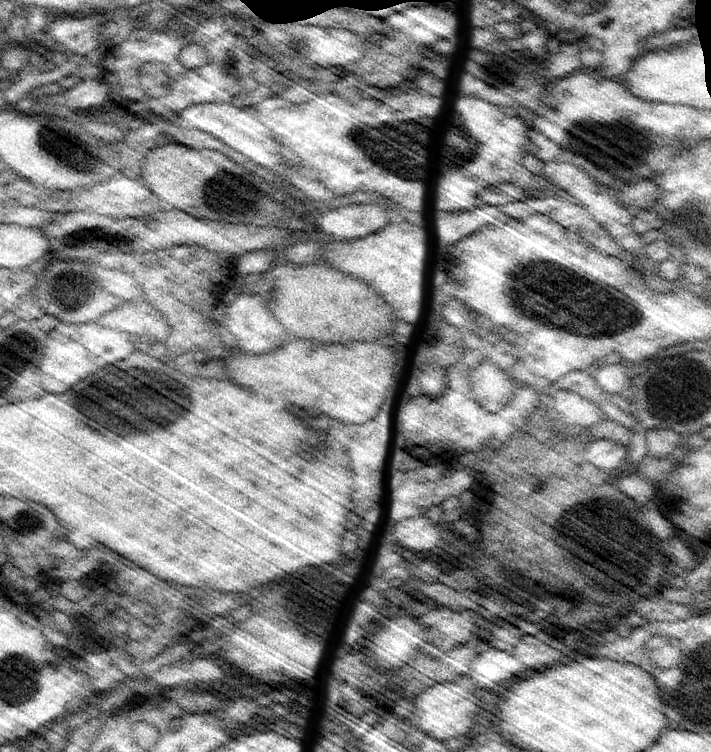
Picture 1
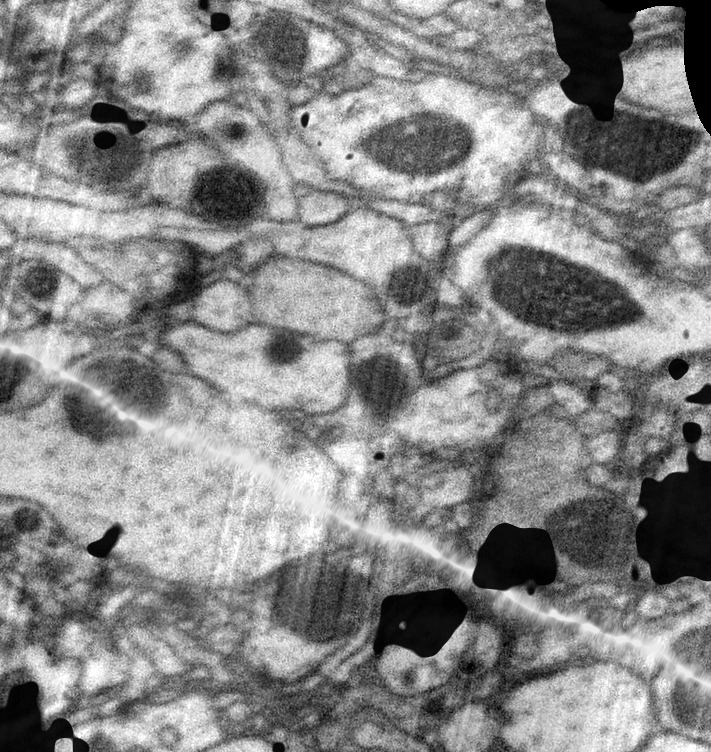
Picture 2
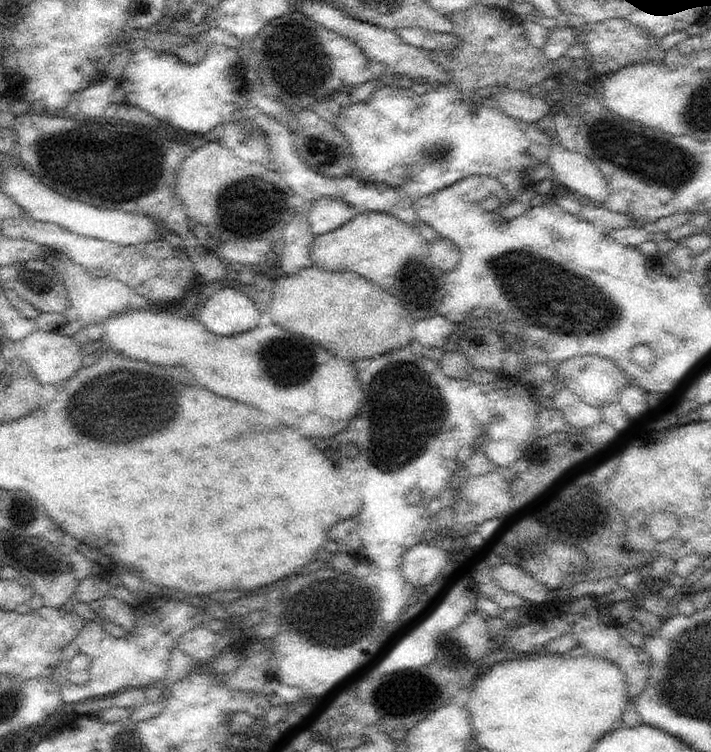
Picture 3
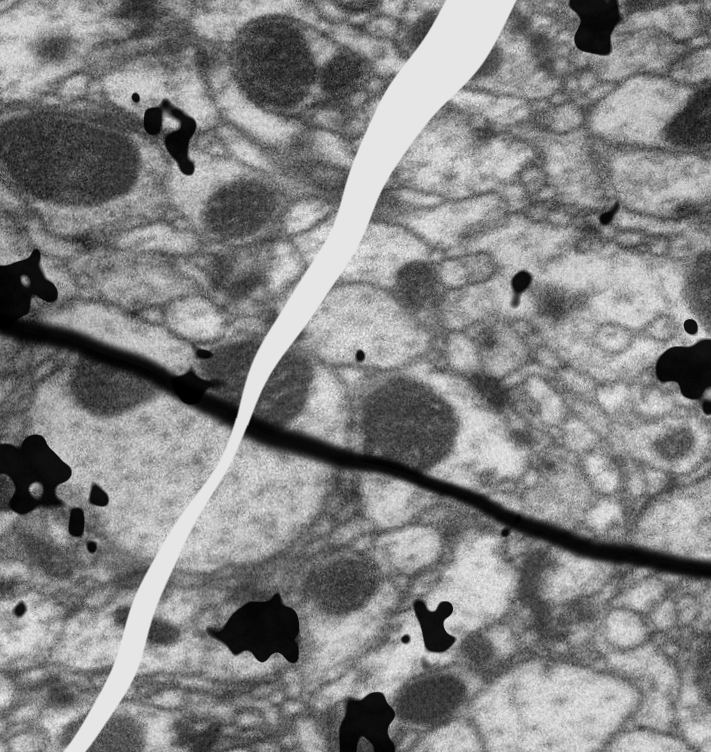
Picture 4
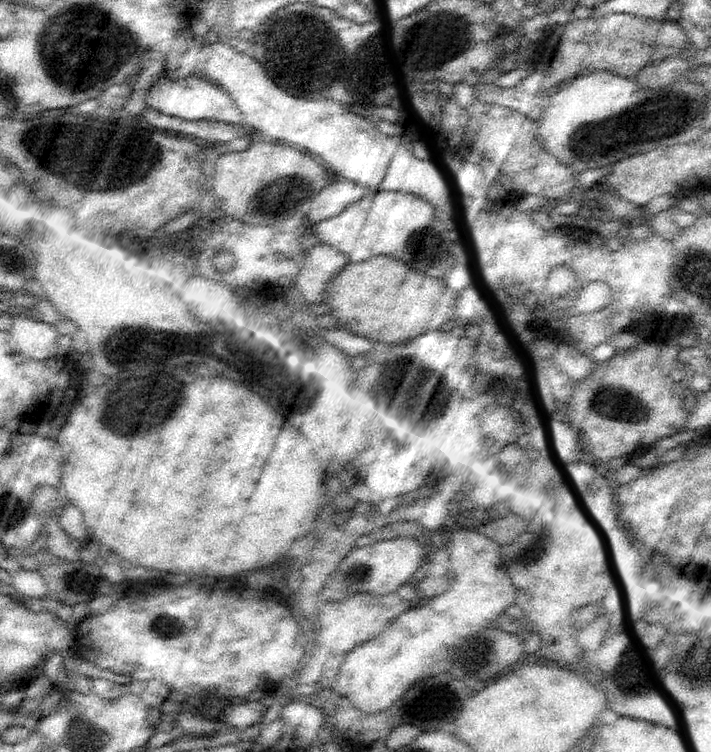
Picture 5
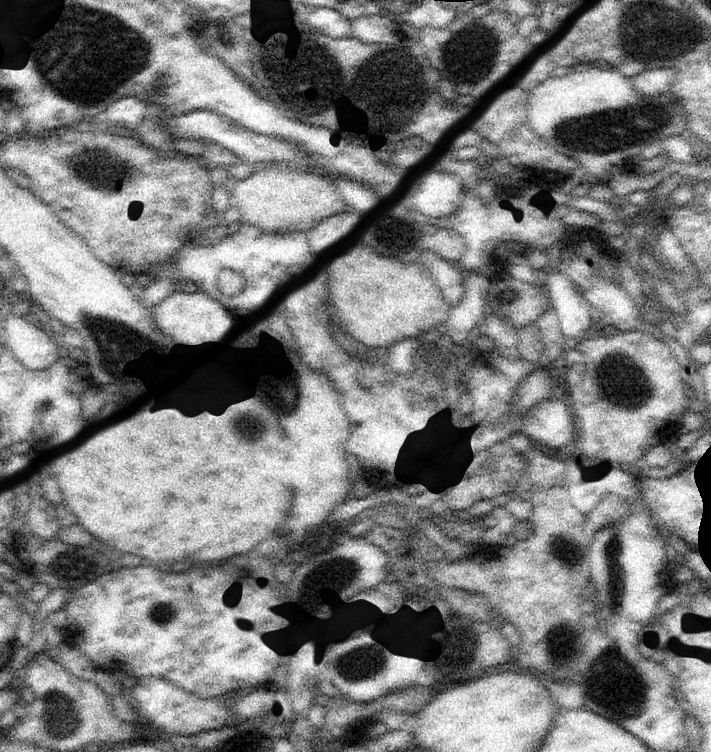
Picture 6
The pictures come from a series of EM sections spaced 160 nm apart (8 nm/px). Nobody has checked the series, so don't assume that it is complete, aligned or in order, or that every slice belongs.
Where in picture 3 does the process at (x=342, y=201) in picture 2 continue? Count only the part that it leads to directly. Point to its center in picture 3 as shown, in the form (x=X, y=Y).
(x=325, y=215)

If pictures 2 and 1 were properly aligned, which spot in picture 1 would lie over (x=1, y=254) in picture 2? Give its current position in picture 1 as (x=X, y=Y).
(x=15, y=259)

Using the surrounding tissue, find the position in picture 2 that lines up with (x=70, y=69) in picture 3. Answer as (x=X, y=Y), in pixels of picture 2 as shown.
(x=61, y=64)

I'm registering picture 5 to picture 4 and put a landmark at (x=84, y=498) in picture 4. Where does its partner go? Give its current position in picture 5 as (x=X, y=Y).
(x=99, y=514)

